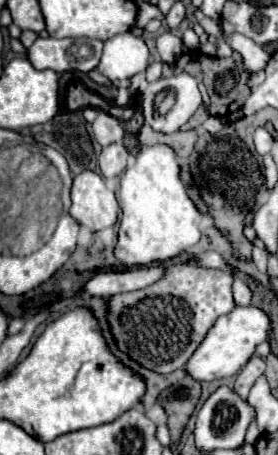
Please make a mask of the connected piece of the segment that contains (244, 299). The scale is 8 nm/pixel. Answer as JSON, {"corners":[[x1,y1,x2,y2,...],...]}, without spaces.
{"corners":[[241,279,233,281,233,299,237,305,249,305,251,303,251,291,245,285,245,281,241,281]]}

